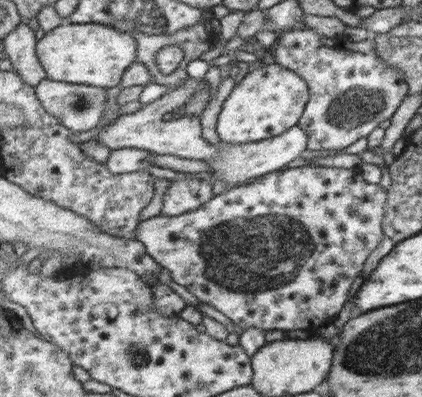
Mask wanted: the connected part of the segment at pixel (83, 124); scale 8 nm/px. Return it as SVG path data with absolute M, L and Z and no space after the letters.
M44 78L36 87L37 98L49 115L58 118L59 122L72 132L85 132L94 129L103 118L110 98L106 97L106 87L66 83Z

